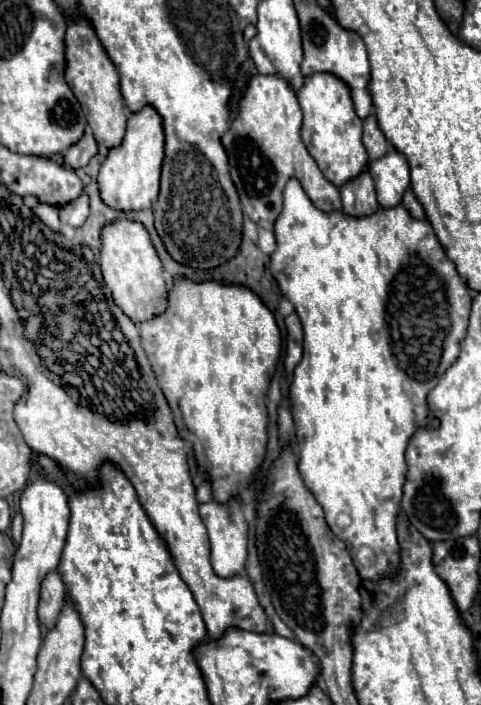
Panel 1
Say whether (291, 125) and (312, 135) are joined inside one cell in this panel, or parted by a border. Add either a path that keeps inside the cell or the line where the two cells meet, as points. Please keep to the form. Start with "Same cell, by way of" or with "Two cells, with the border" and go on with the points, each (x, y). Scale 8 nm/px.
Two cells, with the border (296, 91), (303, 117), (301, 128), (303, 142), (309, 154), (313, 156), (317, 166), (323, 172), (323, 176), (331, 184), (340, 187)

